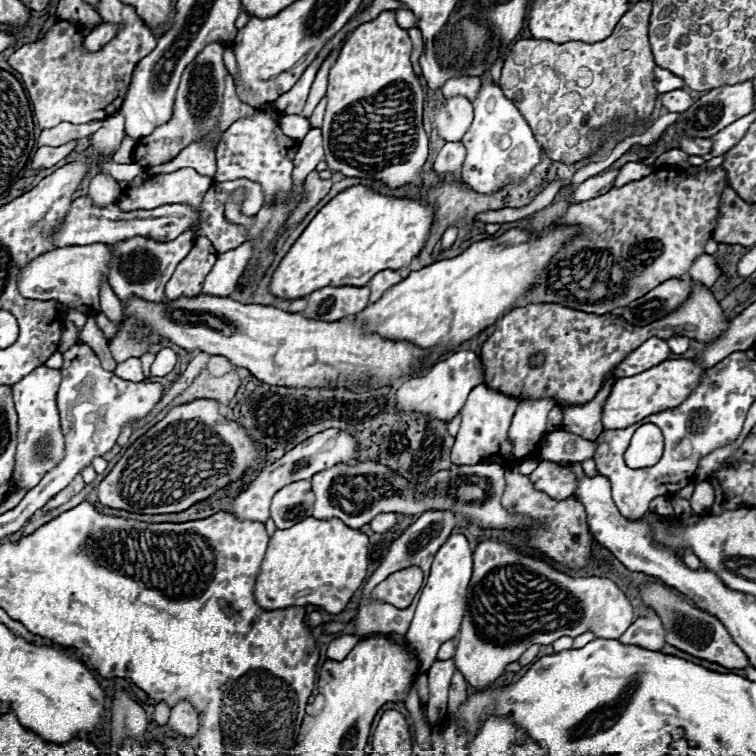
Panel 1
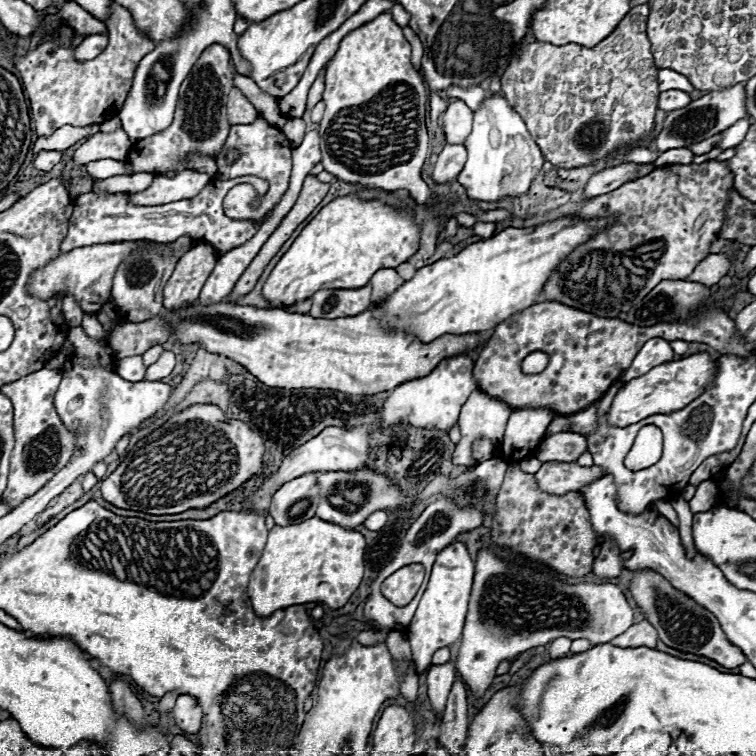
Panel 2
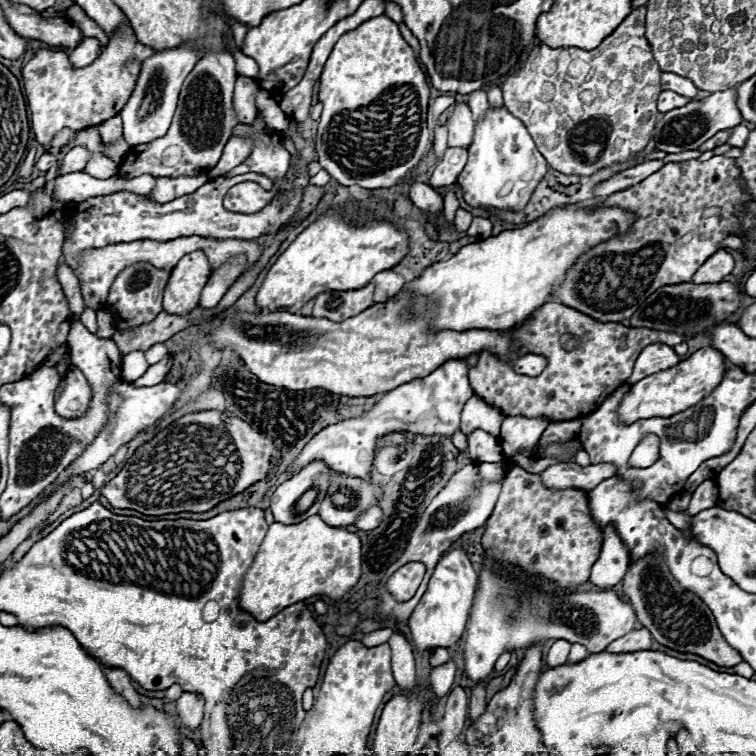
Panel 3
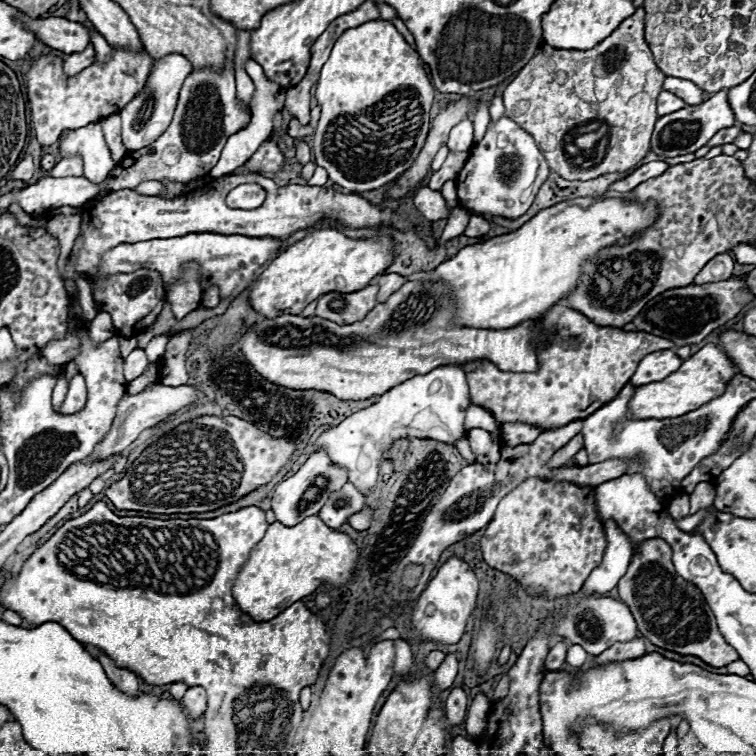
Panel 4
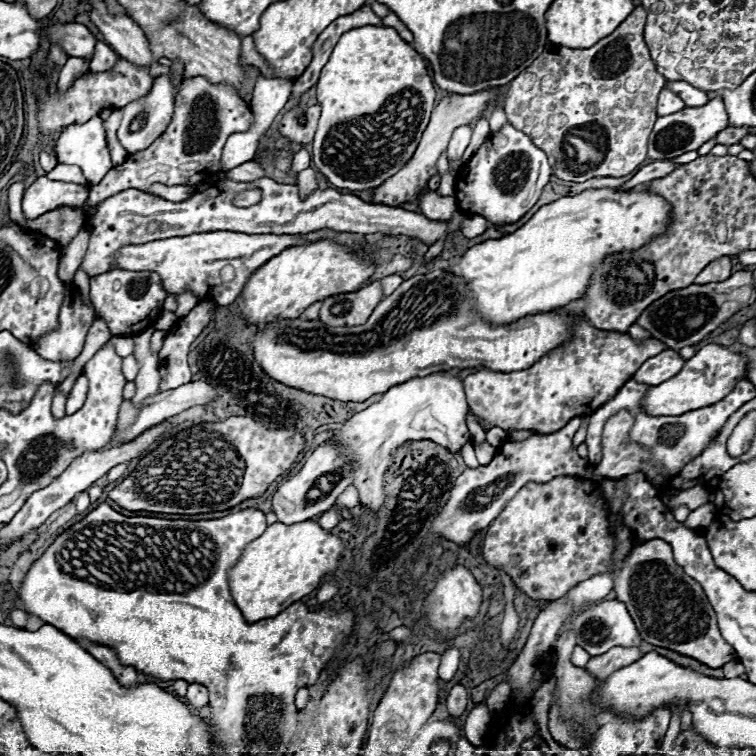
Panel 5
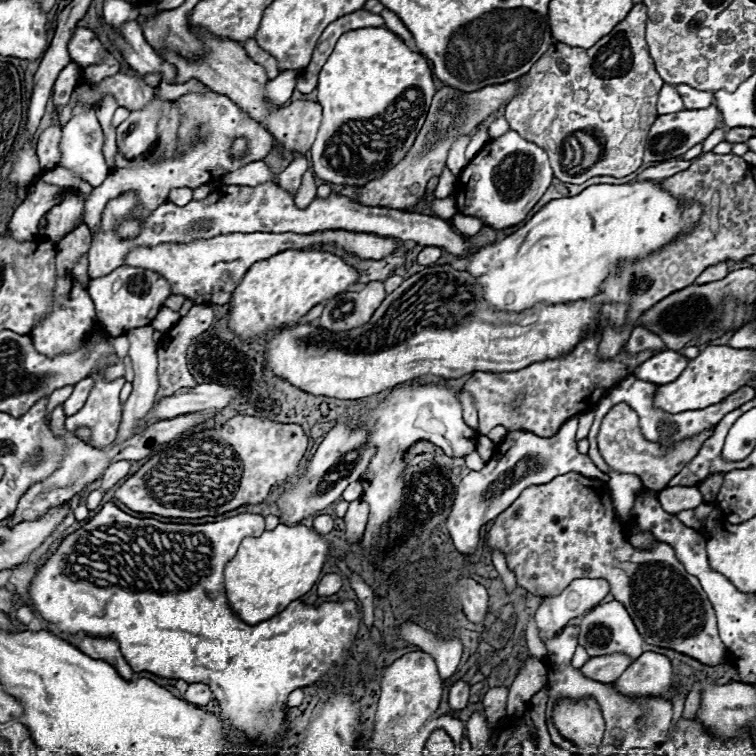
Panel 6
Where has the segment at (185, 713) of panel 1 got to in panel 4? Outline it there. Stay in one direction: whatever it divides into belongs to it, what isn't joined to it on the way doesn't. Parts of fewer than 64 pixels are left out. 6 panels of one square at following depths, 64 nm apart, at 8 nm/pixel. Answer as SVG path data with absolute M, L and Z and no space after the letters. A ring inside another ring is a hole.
M200 686L188 688L188 692L186 692L184 698L180 700L180 704L182 704L184 710L188 712L188 718L190 718L190 720L198 718L198 716L206 710L206 690L200 688Z

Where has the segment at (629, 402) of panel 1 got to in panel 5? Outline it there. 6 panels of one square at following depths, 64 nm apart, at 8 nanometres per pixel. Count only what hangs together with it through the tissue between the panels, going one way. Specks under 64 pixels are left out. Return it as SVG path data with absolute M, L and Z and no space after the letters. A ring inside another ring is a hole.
M708 344L700 348L690 360L686 360L684 368L674 378L666 380L664 384L650 386L646 398L642 400L642 406L646 414L652 414L652 416L680 416L684 412L720 402L736 388L740 380L746 380L746 376L748 376L746 356L720 344Z

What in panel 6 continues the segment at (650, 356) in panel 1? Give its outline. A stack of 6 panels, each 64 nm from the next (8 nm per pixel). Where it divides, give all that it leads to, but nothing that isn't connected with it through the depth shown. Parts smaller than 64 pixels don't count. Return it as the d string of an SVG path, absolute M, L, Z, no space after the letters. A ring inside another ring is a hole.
M664 350L652 358L648 358L646 362L642 362L636 370L634 376L640 380L648 380L654 384L668 384L672 380L676 380L680 376L680 372L684 372L684 368L688 366L688 358L674 352L674 350Z

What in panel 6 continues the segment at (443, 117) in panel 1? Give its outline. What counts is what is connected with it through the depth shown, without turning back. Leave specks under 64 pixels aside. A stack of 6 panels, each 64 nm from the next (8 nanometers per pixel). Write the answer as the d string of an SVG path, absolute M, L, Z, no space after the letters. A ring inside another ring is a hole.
M460 136L460 138L454 142L454 146L452 146L450 154L448 154L448 164L446 164L446 166L450 168L450 172L452 172L454 176L458 176L458 174L464 170L464 166L468 164L468 162L464 160L464 150L466 150L468 142L470 142L468 136Z

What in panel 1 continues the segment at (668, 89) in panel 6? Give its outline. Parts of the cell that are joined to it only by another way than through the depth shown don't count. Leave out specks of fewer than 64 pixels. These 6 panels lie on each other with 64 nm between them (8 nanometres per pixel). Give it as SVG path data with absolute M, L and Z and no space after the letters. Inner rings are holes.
M672 90L672 92L664 92L660 96L662 100L662 106L668 110L668 112L684 112L688 110L694 100L690 98L690 94L686 90Z

